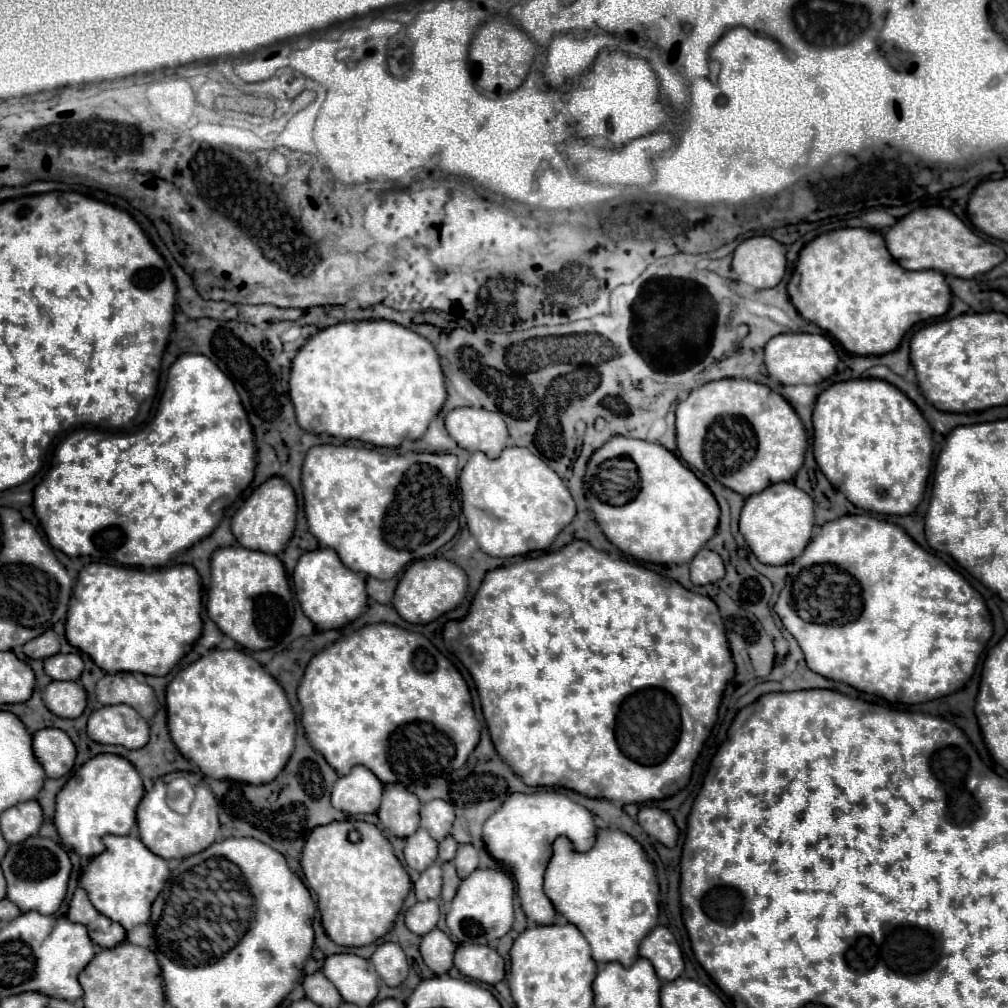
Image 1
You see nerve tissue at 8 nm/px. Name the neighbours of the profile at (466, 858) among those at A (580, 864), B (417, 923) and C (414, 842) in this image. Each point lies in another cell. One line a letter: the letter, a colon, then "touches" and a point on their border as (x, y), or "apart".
A: apart
B: apart
C: apart

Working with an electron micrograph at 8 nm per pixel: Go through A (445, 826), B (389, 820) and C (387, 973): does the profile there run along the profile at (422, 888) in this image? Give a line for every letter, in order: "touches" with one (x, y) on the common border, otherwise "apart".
A: apart
B: apart
C: apart

